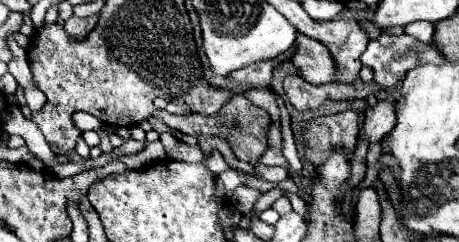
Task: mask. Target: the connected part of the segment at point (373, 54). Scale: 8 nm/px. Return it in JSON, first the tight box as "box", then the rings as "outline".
{"box":[362,35,426,87],"outline":[[[380,35],[370,41],[362,53],[362,65],[374,69],[374,81],[382,87],[392,87],[408,69],[420,65],[418,51],[426,45],[410,35]]]}

